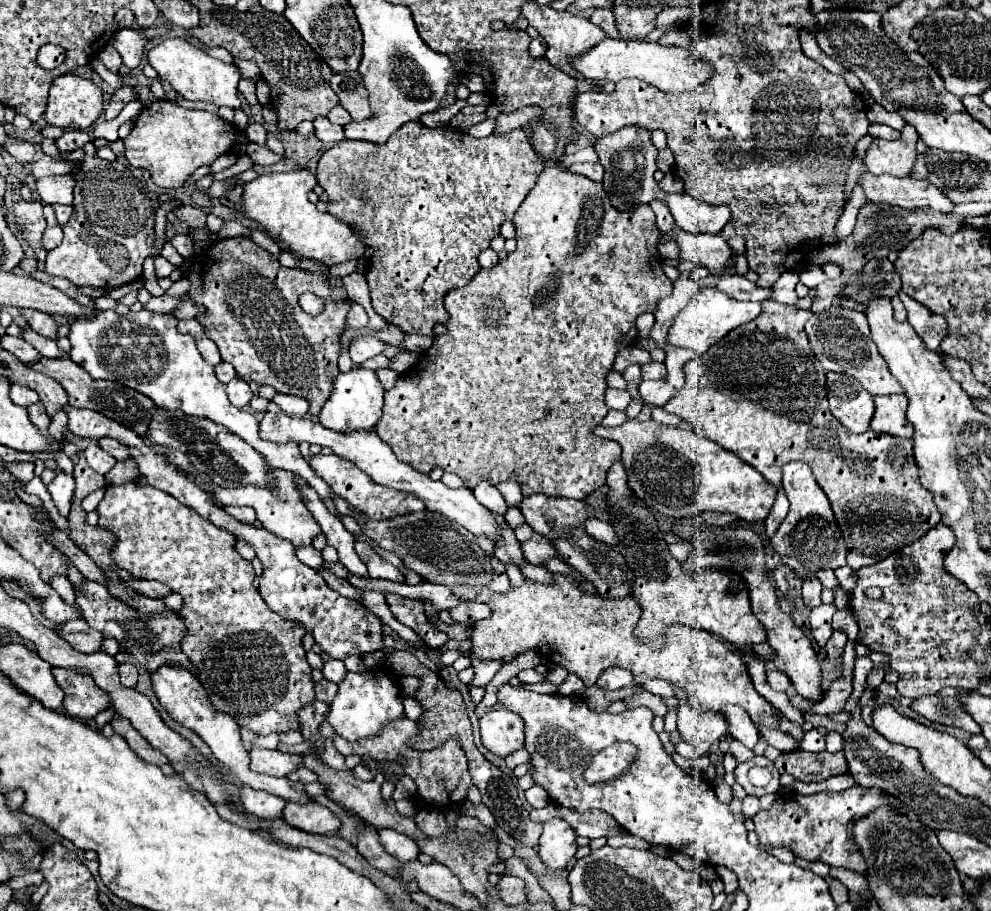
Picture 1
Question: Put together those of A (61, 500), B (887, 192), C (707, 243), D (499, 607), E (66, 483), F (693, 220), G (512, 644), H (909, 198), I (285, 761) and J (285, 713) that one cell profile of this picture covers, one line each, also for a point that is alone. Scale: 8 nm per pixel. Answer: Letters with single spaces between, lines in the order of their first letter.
A E
B H
C
D G
F
I
J

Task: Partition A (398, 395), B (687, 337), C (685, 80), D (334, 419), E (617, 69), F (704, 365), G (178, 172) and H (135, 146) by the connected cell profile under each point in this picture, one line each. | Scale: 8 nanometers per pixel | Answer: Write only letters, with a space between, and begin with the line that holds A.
A
B
C E
D
F
G H

